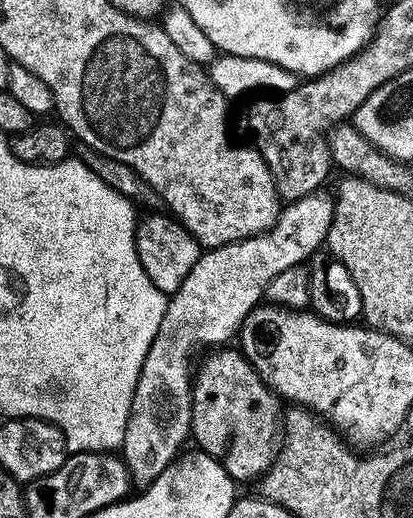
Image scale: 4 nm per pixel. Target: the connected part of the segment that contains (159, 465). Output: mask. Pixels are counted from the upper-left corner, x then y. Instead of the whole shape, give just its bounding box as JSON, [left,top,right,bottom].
[120,191,333,487]

